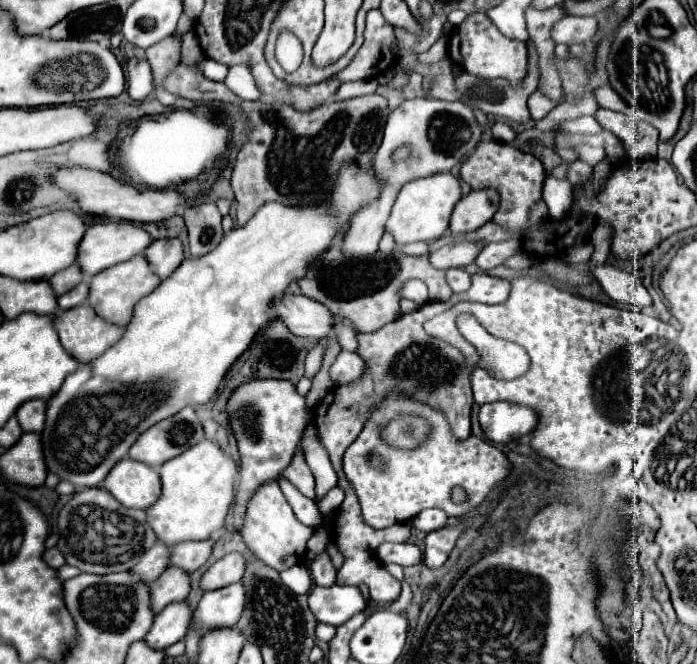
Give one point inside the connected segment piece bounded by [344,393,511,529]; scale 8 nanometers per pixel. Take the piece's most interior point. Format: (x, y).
(407, 483)

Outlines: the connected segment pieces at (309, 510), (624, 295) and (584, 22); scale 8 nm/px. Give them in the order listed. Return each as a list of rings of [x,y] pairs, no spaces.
[[[280,478],[278,484],[280,484],[280,488],[282,488],[286,500],[290,502],[290,506],[292,506],[296,518],[298,518],[304,526],[316,528],[316,526],[322,524],[322,514],[320,514],[320,510],[318,510],[318,506],[316,506],[314,500],[308,500],[304,494],[300,494],[286,478]]]
[[[597,265],[591,270],[602,290],[614,300],[624,304],[650,306],[652,298],[642,283],[641,272],[637,268],[620,269],[613,265]]]
[[[564,16],[556,26],[552,26],[550,36],[556,44],[582,44],[590,40],[596,32],[596,18],[574,18],[574,16]]]

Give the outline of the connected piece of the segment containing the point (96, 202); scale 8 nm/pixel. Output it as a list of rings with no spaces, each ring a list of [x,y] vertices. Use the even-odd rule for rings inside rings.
[[[64,168],[54,176],[54,184],[70,194],[76,194],[84,212],[128,222],[160,222],[172,218],[180,212],[180,206],[184,202],[178,190],[152,190],[152,188],[138,190],[132,184],[112,178],[110,174],[86,168]]]

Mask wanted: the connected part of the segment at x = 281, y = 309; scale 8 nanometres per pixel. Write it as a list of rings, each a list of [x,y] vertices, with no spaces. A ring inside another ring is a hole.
[[[284,294],[272,308],[292,334],[304,338],[326,338],[336,320],[330,310],[320,306],[320,302],[312,302],[312,298],[304,298],[302,294]]]

